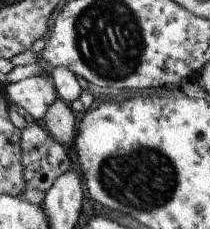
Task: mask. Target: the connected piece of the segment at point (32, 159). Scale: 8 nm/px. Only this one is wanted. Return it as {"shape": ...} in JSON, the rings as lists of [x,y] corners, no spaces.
{"shape":[[[28,120],[25,128],[20,130],[19,146],[23,180],[29,189],[49,190],[53,181],[69,168],[63,147],[34,120]]]}

